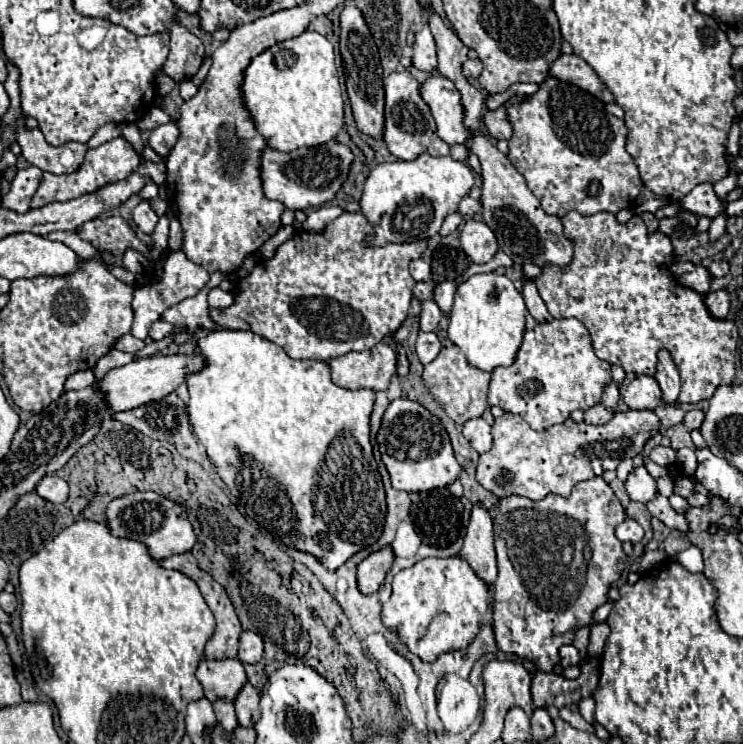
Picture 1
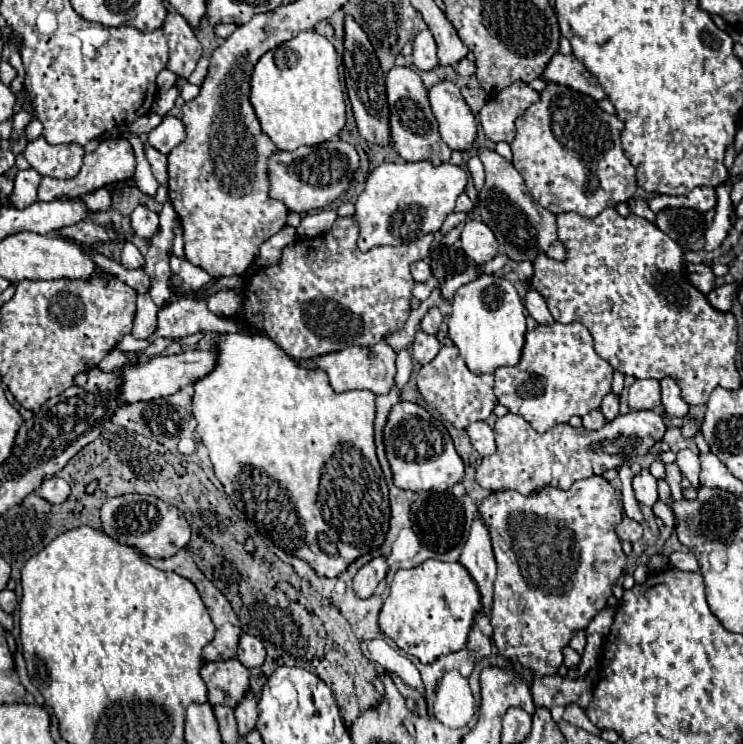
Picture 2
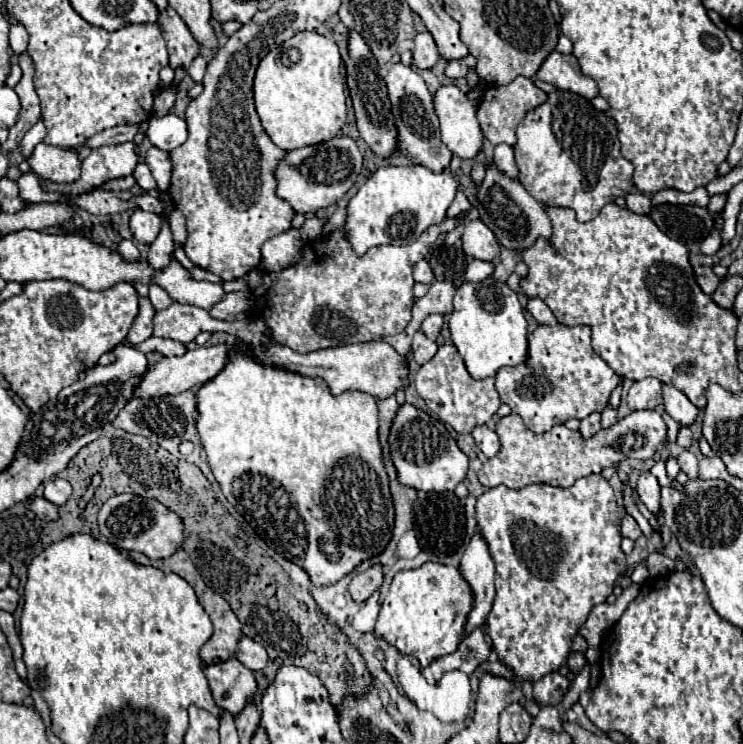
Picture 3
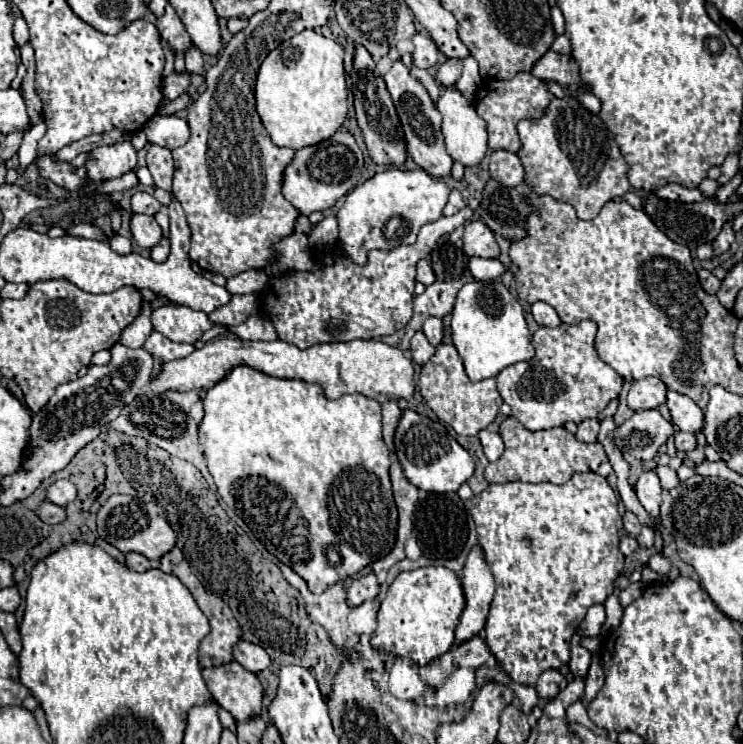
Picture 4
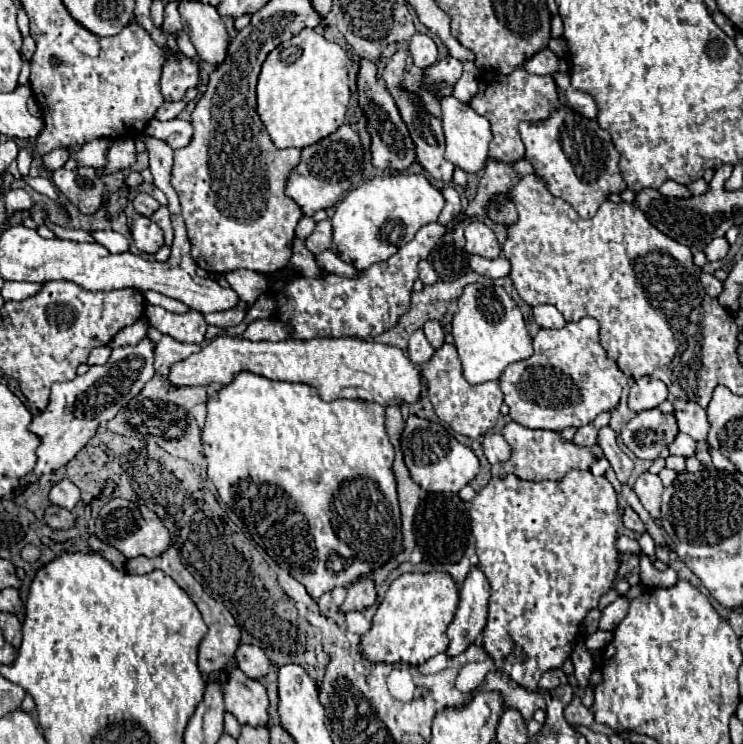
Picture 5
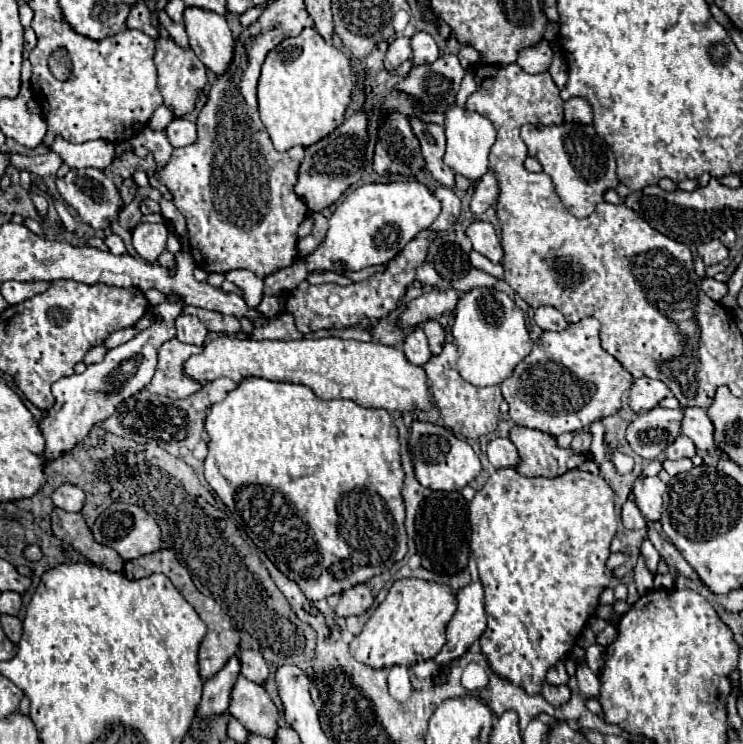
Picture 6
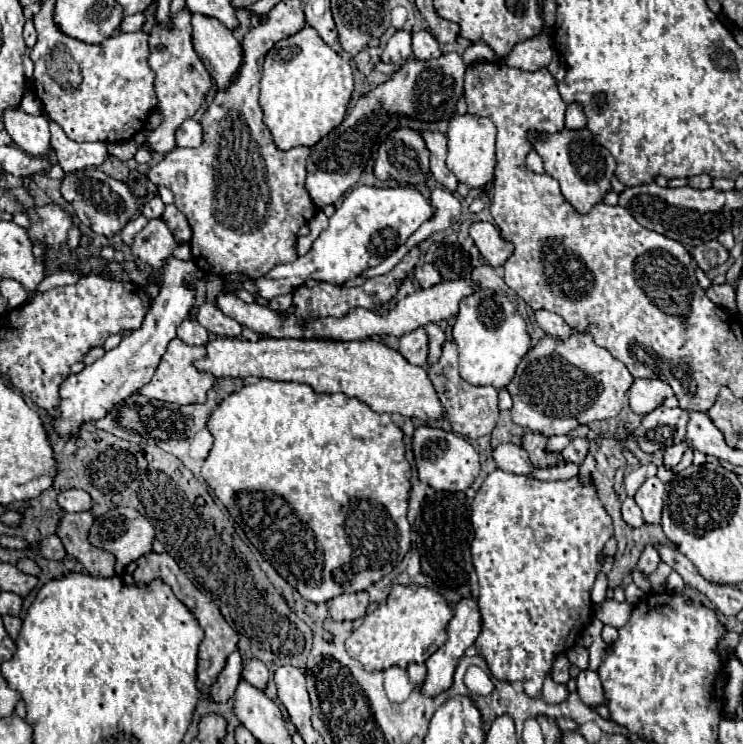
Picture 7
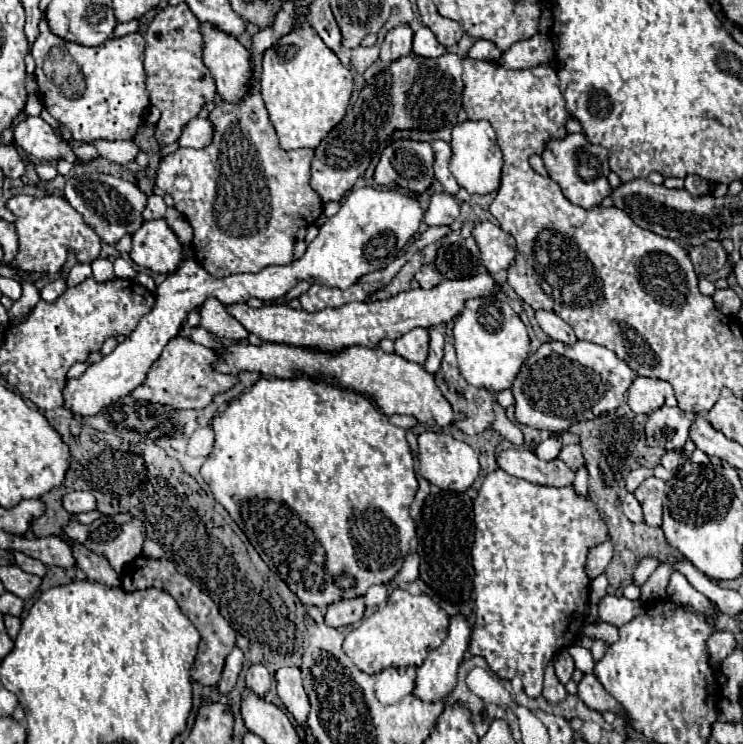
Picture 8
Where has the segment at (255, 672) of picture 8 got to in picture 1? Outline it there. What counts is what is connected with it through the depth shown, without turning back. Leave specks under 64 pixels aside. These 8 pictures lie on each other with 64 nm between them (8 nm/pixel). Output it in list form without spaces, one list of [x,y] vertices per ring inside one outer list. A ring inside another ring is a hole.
[[[242,632],[240,634],[240,648],[238,648],[238,660],[242,664],[256,664],[260,662],[264,654],[262,638],[254,632]]]

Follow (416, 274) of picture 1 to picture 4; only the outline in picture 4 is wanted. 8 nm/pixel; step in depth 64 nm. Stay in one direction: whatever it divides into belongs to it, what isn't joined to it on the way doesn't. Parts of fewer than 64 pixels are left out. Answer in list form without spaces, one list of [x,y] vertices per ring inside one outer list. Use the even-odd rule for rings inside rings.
[[[420,260],[418,262],[418,276],[416,276],[416,280],[422,282],[424,286],[428,286],[428,284],[432,284],[436,280],[434,278],[434,270],[430,268],[430,264],[426,260]]]

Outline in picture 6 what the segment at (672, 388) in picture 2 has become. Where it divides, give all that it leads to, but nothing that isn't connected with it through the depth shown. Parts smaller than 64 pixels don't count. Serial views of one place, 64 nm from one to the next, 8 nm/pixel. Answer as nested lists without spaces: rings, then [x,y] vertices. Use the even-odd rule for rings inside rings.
[[[684,408],[684,422],[682,422],[682,434],[686,434],[698,450],[706,452],[718,452],[714,446],[714,426],[702,408]]]

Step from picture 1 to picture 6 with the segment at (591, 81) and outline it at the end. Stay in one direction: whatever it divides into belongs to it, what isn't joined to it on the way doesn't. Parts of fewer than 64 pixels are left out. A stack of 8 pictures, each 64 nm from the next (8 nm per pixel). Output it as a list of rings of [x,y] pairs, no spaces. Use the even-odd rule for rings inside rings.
[[[540,40],[532,46],[526,46],[518,52],[516,64],[528,74],[540,74],[550,68],[552,62],[552,46],[548,40]]]

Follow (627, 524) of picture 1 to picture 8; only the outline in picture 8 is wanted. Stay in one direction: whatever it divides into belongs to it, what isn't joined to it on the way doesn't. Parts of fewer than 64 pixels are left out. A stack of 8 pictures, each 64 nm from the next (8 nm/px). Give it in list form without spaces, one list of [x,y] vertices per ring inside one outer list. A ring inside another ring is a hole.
[[[630,492],[626,494],[626,498],[622,502],[622,512],[630,522],[642,522],[642,508],[640,508],[636,496]]]

